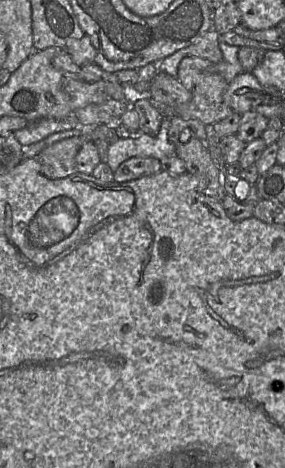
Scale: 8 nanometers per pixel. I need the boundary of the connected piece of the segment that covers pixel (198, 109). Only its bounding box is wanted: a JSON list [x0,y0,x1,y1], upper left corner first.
[154,57,234,127]

